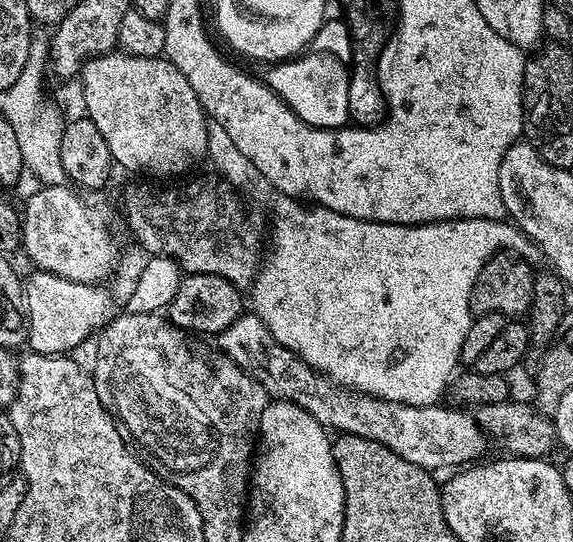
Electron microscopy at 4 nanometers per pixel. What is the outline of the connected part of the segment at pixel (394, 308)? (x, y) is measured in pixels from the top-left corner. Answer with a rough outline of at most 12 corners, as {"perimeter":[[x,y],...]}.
{"perimeter":[[208,164],[273,225],[251,287],[338,387],[432,406],[507,220],[364,222]]}

